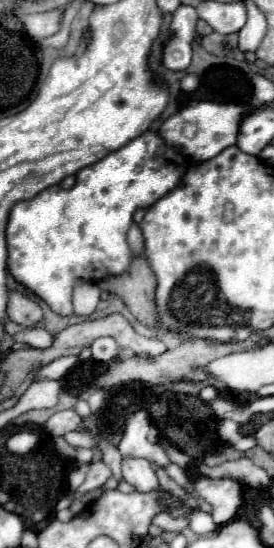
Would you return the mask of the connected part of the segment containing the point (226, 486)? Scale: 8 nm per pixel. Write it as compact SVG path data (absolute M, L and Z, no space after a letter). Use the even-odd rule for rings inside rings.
M199 476L195 480L197 494L213 506L213 520L219 526L229 524L243 504L243 486L235 480L213 480Z

